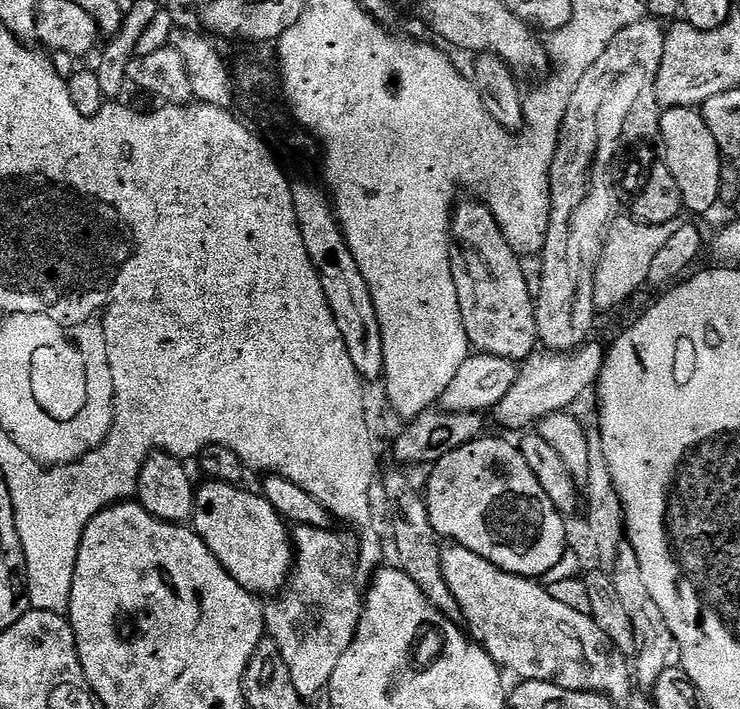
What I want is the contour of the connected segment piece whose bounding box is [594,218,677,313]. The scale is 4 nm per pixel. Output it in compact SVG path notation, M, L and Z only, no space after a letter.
M635 218L617 219L609 228L602 250L600 265L596 271L594 282L594 298L596 307L601 313L624 304L640 287L648 284L650 264L658 250L669 241L677 225L671 224L641 224Z

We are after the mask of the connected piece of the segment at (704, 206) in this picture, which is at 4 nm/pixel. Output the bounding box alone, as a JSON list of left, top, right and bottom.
[658,108,722,212]

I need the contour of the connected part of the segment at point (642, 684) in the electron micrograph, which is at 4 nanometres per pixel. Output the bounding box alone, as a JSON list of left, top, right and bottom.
[610,542,680,692]

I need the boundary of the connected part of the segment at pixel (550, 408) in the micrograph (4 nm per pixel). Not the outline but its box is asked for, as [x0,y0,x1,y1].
[494,342,606,430]

